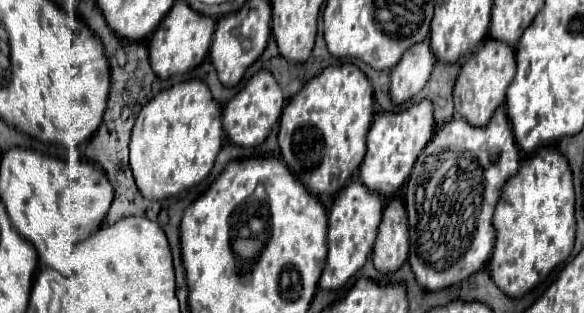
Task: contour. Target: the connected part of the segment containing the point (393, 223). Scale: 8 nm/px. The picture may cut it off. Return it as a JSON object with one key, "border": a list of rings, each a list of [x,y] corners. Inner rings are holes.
{"border":[[[392,199],[380,223],[380,231],[374,243],[372,261],[380,273],[398,271],[408,259],[408,219],[400,199]]]}

